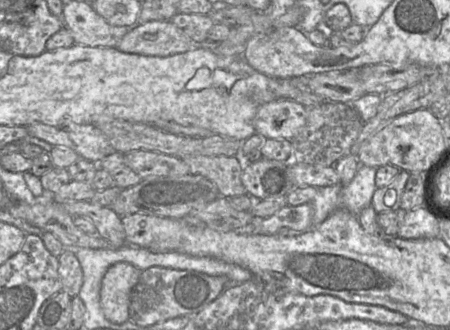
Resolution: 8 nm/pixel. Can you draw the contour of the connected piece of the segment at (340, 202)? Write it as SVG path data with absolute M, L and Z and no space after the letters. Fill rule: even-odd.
M360 165L354 178L351 182L342 186L340 184L318 188L317 194L313 199L313 217L312 226L321 224L326 220L335 210L339 208L346 209L353 215L357 216L363 209L371 205L372 196L377 189L375 185L376 168L365 165Z

